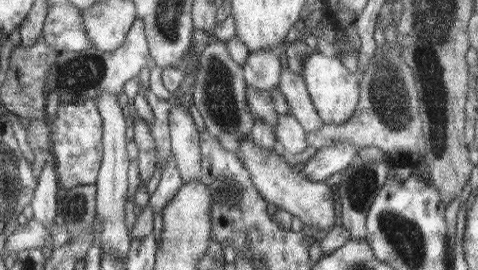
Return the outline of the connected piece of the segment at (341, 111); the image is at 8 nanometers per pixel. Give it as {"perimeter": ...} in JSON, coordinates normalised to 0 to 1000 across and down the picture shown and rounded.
{"perimeter":[[[644,189],[640,219],[636,219],[632,278],[640,285],[657,381],[682,456],[699,463],[699,456],[724,456],[736,441],[736,426],[745,419],[749,381],[753,381],[753,307],[745,300],[745,278],[703,204],[682,211],[665,189],[661,196]]]}

